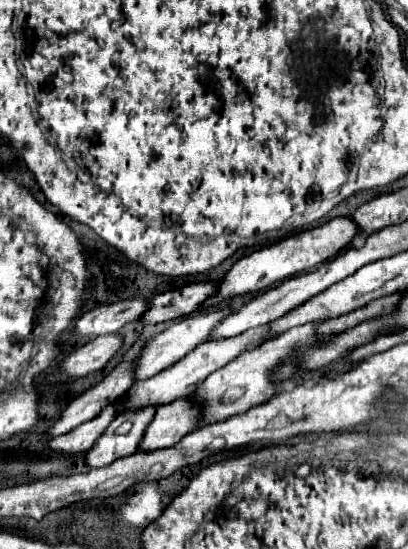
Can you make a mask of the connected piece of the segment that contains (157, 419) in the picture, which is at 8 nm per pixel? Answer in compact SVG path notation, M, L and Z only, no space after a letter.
M179 398L171 402L169 406L159 406L137 450L139 452L141 450L163 450L163 448L175 446L187 432L195 428L195 424L199 422L197 414L199 414L199 406L189 402L187 398Z

